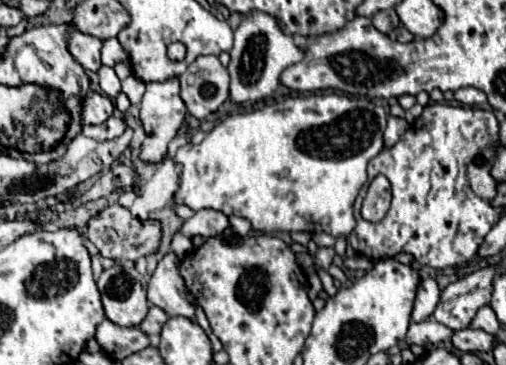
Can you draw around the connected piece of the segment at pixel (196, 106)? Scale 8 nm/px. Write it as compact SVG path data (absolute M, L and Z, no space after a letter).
M198 56L180 76L180 94L194 118L206 118L228 100L228 70L216 56Z

